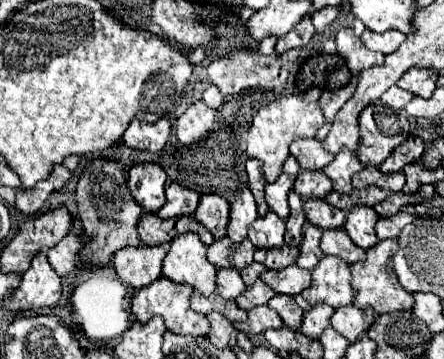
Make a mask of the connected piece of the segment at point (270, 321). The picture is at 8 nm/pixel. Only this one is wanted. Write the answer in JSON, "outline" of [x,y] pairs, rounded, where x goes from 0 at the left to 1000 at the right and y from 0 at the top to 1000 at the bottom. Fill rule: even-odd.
{"outline":[[[590,850],[581,861],[568,861],[559,872],[559,894],[554,900],[527,900],[532,916],[550,922],[559,939],[595,928],[599,916],[631,916],[635,911],[635,889],[626,883],[626,872],[617,861],[608,861],[604,850]]]}

